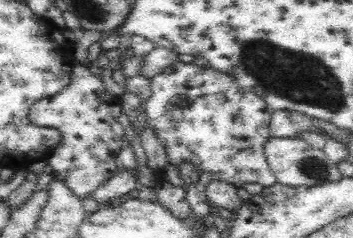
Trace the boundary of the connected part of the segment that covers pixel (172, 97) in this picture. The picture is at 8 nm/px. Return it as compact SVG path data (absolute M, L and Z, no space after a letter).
M173 61L161 74L150 80L151 94L142 103L142 128L149 128L161 144L167 164L155 170L156 180L180 186L175 166L189 159L201 167L197 184L187 188L186 201L201 222L213 214L205 188L209 182L226 182L242 188L258 182L265 187L276 183L276 176L268 167L263 145L271 137L269 124L274 111L254 91L241 89L229 74L210 66Z

